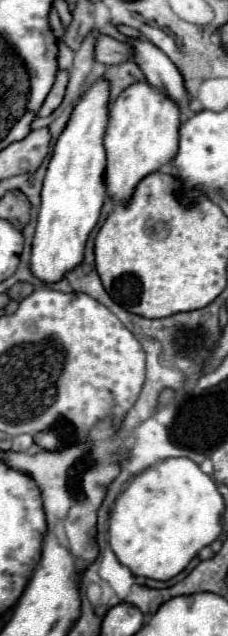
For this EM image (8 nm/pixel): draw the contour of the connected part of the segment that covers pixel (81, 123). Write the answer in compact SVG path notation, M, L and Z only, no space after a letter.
M98 79L90 83L74 107L66 129L56 141L42 187L42 203L30 257L30 271L44 283L58 283L68 271L72 271L72 267L78 267L84 261L88 235L98 223L106 197L106 151L102 141L108 123L108 99L110 93L106 81Z

